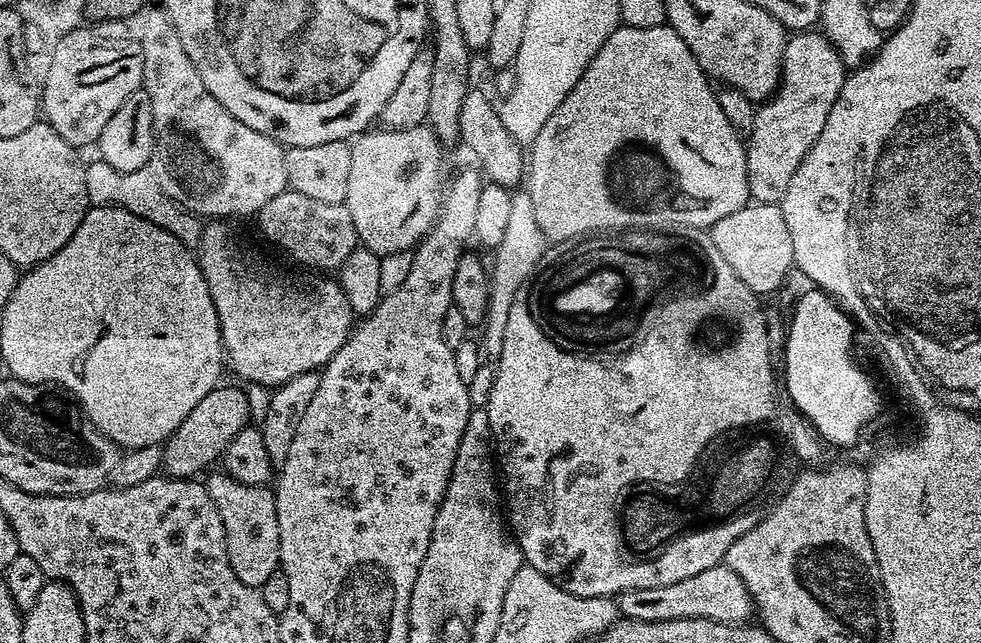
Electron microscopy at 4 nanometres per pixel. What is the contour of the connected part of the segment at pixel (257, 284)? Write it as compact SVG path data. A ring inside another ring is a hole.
M227 223L203 225L198 263L218 314L227 367L232 367L242 379L261 384L267 390L275 390L292 378L323 369L354 331L354 313L344 289L324 274L308 274L305 280L279 280L271 276L258 261L252 260L250 253L244 252L235 234L224 224Z

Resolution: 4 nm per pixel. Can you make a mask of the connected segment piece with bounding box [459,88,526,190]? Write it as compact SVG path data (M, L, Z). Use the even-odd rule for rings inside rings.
M469 89L462 111L459 115L459 134L461 145L465 145L476 158L484 178L509 190L515 189L523 181L526 170L525 153L516 139L511 137L509 130L503 126L499 109L492 104L487 94Z

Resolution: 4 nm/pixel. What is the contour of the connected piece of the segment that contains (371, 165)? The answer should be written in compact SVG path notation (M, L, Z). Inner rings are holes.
M427 123L418 126L410 126L406 130L394 130L383 126L377 127L377 132L373 130L365 130L351 141L350 147L350 183L346 190L346 198L343 204L350 210L350 219L354 222L354 230L356 231L357 241L363 247L369 248L373 254L379 257L398 254L400 251L412 252L432 230L432 225L436 223L437 217L440 215L440 205L442 203L442 189L446 184L446 176L444 180L444 152L440 140L434 134L434 130L428 127Z

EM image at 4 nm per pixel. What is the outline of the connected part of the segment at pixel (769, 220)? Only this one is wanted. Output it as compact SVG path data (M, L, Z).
M749 202L742 210L734 210L734 214L726 214L718 222L714 222L710 229L714 247L726 258L730 270L750 286L761 298L767 297L767 292L779 293L784 286L788 273L793 271L796 259L794 258L794 242L790 239L790 230L786 227L786 218L782 214L779 204L757 204Z

